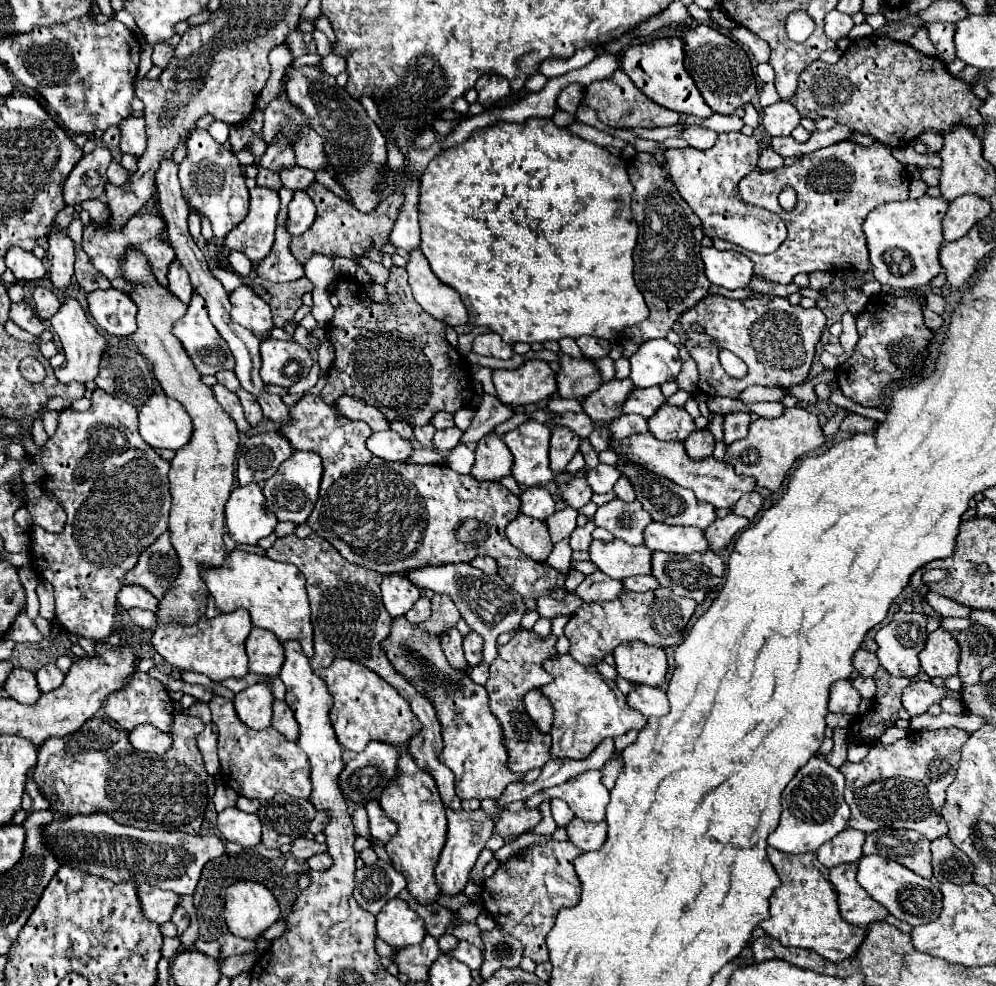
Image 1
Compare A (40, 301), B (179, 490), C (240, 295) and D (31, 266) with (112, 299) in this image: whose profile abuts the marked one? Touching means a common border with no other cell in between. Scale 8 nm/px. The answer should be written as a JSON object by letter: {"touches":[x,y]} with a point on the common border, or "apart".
{"A":"apart","B":{"touches":[136,313]},"C":"apart","D":"apart"}

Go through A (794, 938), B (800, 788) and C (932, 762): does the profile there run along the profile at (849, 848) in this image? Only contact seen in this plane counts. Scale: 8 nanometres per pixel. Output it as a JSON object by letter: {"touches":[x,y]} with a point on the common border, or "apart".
{"A":{"touches":[820,861]},"B":{"touches":[831,838]},"C":{"touches":[858,829]}}

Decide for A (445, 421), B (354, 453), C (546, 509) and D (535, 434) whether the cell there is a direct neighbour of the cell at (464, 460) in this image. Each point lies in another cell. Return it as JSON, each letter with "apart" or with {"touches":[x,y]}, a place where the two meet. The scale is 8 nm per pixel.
{"A":"apart","B":{"touches":[455,470]},"C":"apart","D":"apart"}

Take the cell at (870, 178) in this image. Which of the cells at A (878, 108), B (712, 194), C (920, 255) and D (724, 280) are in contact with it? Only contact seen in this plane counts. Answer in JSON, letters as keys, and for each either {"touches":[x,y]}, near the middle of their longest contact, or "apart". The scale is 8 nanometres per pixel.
{"A":{"touches":[884,144]},"B":{"touches":[765,209]},"C":{"touches":[865,220]},"D":{"touches":[750,260]}}

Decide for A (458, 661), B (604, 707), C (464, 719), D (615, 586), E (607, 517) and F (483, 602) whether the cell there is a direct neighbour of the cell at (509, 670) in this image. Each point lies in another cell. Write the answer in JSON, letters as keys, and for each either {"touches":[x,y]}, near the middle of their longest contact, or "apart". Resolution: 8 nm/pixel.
{"A":"apart","B":{"touches":[546,670]},"C":{"touches":[501,732]},"D":"apart","E":"apart","F":{"touches":[490,665]}}

